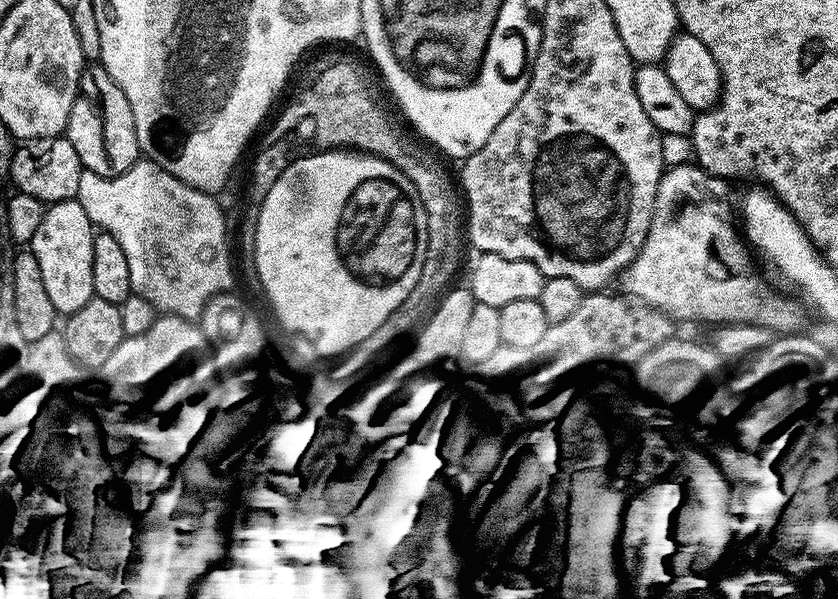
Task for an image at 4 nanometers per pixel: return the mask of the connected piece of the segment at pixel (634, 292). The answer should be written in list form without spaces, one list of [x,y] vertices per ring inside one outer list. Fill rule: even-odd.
[[[692,162],[665,171],[660,179],[656,213],[646,242],[634,262],[622,273],[623,291],[633,301],[662,310],[676,322],[700,319],[709,326],[757,324],[758,327],[769,327],[777,334],[799,333],[803,329],[800,327],[804,324],[805,305],[771,292],[760,281],[759,274],[752,269],[741,229],[732,225],[732,208],[728,205],[728,188],[724,184],[727,183],[721,177],[710,175]]]

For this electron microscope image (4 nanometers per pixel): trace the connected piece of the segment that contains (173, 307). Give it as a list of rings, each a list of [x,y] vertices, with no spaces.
[[[147,158],[141,159],[139,162],[137,162],[136,165],[134,165],[133,168],[131,168],[130,170],[126,170],[125,172],[123,172],[122,174],[118,174],[117,176],[99,176],[98,174],[94,174],[93,172],[85,170],[85,172],[82,174],[82,179],[84,179],[84,184],[78,182],[78,194],[76,195],[76,199],[84,196],[84,203],[81,204],[82,210],[86,210],[86,214],[89,216],[89,218],[92,219],[93,225],[95,225],[95,227],[99,229],[99,231],[109,232],[112,237],[114,237],[114,239],[118,241],[118,246],[122,246],[122,251],[124,251],[126,254],[126,266],[130,266],[130,286],[132,287],[133,293],[136,293],[137,295],[146,299],[147,302],[150,302],[151,306],[155,308],[157,313],[177,316],[178,318],[182,318],[183,320],[191,320],[193,322],[199,321],[202,310],[204,309],[204,303],[206,303],[208,298],[210,296],[215,296],[218,292],[227,292],[233,287],[231,284],[232,262],[234,266],[234,260],[231,260],[231,258],[228,257],[228,228],[226,225],[224,225],[224,212],[222,209],[220,209],[220,204],[218,201],[216,201],[219,199],[217,199],[215,195],[203,192],[202,190],[198,190],[197,188],[191,188],[188,184],[183,184],[178,178],[174,178],[174,174],[170,174],[164,168],[159,168],[159,166],[153,164],[152,161]]]

